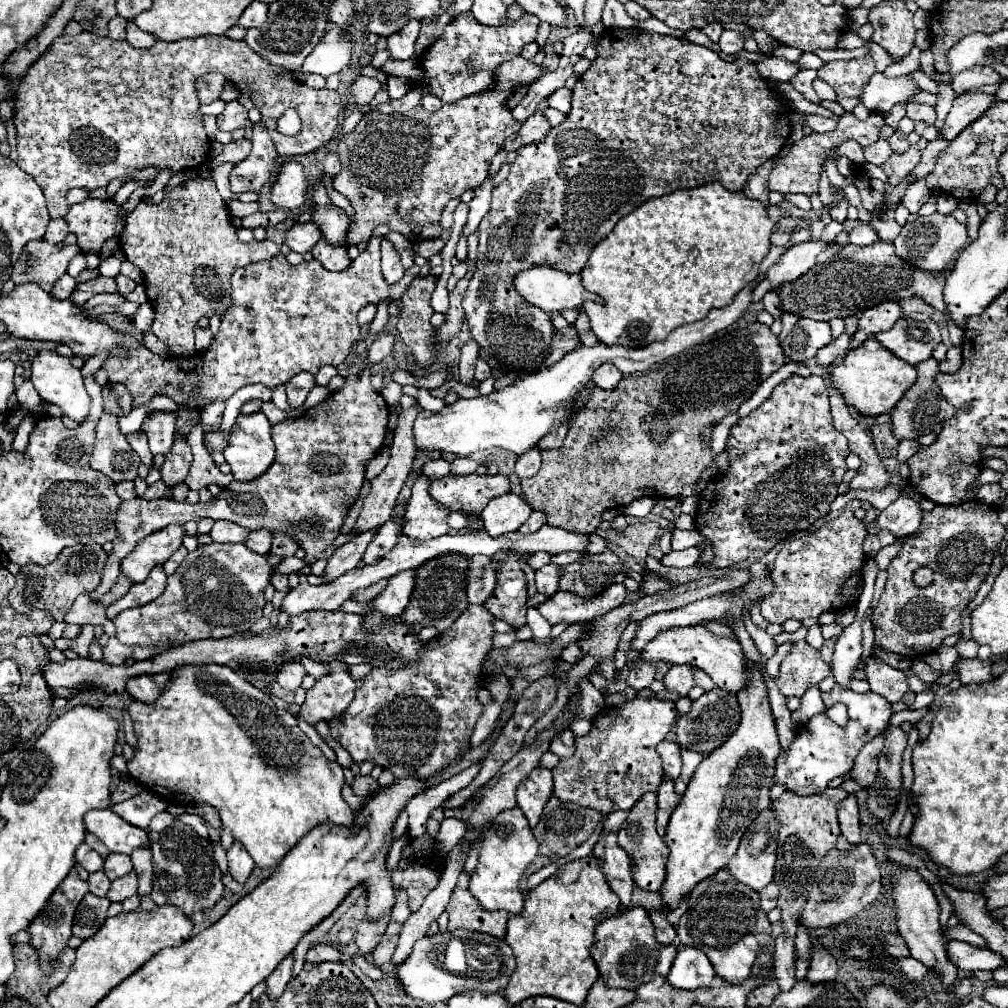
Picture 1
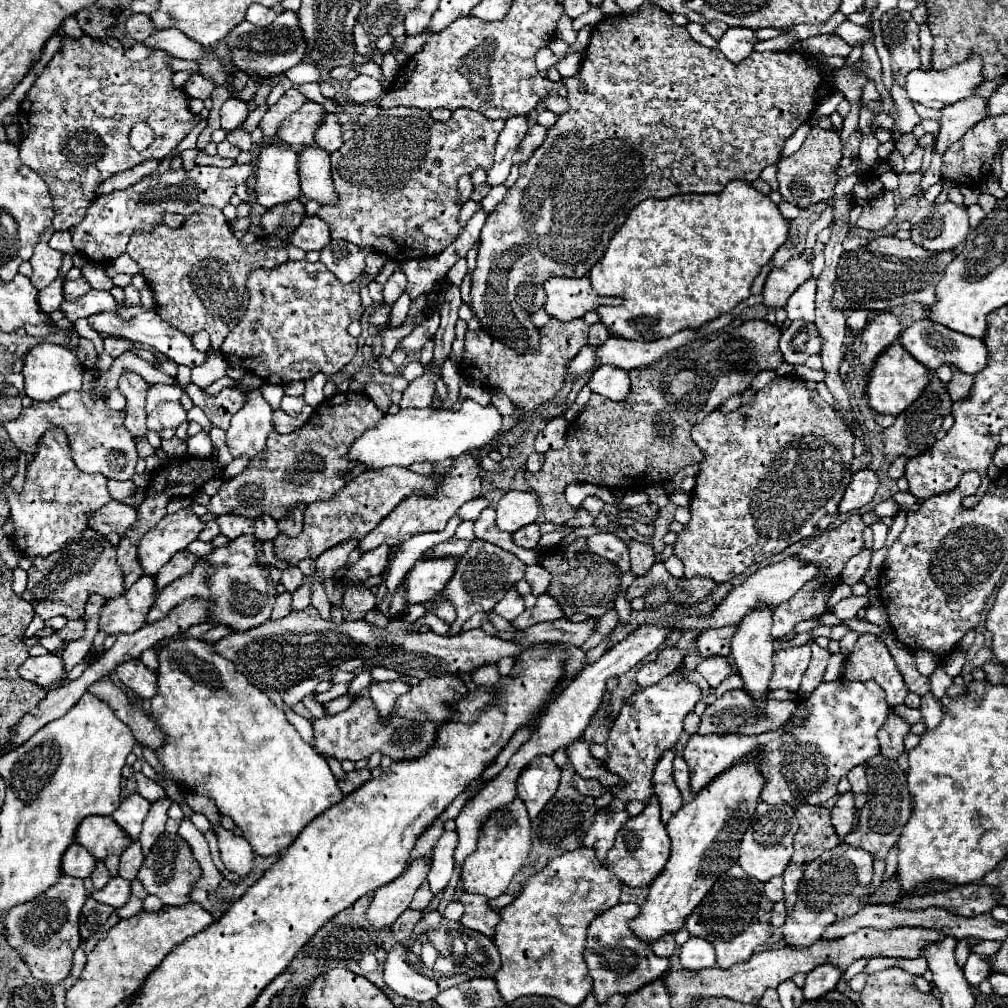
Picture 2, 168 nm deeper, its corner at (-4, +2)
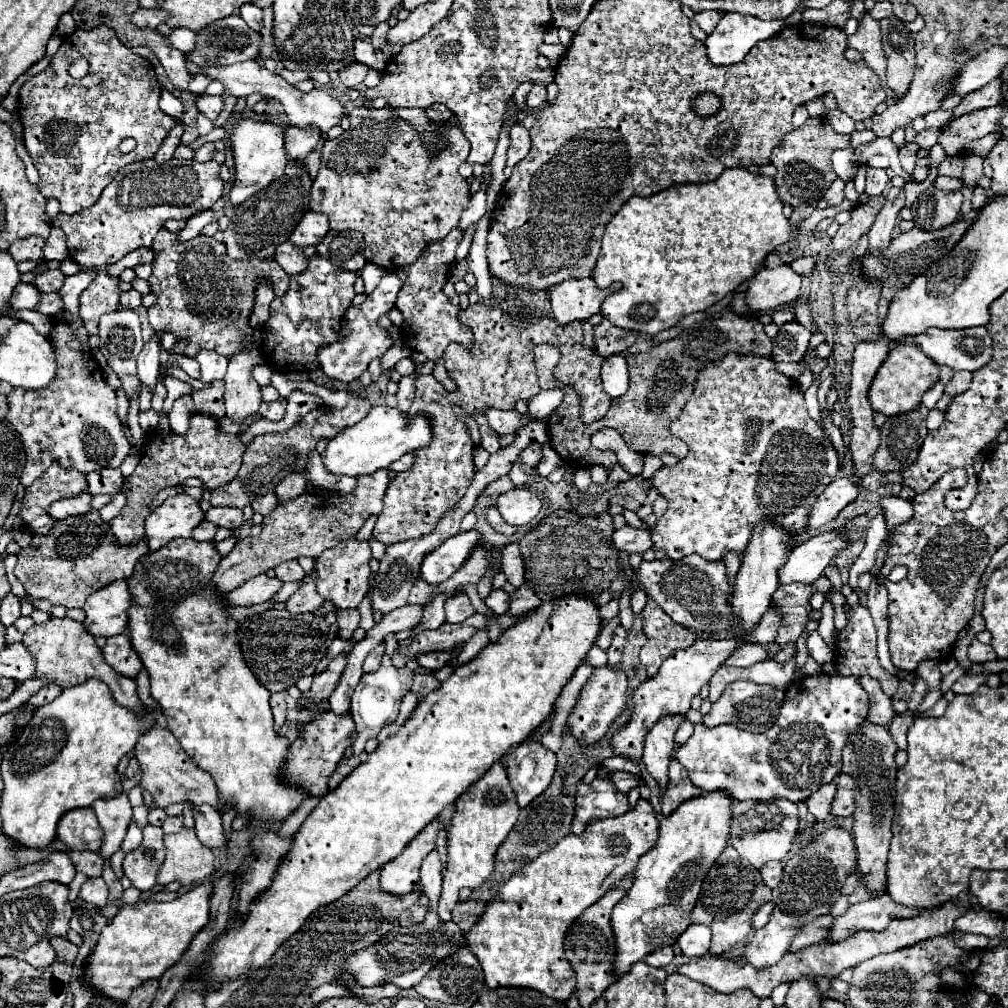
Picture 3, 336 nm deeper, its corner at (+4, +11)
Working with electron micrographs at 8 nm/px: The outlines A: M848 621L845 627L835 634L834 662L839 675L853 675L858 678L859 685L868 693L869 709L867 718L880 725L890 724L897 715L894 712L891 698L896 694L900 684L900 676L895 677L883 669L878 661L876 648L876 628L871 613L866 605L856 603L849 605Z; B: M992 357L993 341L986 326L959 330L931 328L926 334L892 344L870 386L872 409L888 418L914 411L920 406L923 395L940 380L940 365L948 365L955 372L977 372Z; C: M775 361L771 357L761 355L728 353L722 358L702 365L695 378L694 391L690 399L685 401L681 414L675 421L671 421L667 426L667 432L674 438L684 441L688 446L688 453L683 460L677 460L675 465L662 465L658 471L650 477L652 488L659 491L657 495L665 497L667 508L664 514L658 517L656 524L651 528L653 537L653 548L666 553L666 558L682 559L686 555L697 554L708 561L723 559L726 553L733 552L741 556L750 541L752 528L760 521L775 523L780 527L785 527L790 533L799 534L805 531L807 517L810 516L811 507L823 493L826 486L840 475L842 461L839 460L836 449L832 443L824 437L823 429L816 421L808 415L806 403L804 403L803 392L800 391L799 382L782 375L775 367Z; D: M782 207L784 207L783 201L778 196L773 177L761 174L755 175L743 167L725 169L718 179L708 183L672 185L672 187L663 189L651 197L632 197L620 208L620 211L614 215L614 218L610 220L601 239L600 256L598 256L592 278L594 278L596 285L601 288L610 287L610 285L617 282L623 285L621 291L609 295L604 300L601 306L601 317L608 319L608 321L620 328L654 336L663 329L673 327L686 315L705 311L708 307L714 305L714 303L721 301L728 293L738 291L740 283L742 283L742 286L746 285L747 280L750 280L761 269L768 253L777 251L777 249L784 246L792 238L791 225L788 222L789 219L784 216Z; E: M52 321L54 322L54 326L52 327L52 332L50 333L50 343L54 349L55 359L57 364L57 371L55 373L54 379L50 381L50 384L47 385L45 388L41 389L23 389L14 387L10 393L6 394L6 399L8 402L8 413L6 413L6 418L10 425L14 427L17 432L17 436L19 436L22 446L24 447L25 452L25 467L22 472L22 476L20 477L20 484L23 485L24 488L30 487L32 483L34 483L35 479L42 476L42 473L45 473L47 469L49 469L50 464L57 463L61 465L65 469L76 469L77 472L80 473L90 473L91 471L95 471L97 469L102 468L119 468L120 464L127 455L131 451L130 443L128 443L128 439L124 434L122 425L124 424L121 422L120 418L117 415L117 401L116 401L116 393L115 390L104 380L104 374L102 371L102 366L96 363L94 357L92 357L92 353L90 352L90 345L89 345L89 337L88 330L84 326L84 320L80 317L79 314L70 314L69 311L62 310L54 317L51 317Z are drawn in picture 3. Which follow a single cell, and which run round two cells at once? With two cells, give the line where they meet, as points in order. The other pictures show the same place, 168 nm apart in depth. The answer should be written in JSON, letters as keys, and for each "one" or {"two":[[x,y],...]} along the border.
{"A":{"two":[[858,677],[860,674],[872,676],[890,698]]},"B":{"two":[[909,340],[924,353],[939,366]]},"C":"one","D":"one","E":"one"}

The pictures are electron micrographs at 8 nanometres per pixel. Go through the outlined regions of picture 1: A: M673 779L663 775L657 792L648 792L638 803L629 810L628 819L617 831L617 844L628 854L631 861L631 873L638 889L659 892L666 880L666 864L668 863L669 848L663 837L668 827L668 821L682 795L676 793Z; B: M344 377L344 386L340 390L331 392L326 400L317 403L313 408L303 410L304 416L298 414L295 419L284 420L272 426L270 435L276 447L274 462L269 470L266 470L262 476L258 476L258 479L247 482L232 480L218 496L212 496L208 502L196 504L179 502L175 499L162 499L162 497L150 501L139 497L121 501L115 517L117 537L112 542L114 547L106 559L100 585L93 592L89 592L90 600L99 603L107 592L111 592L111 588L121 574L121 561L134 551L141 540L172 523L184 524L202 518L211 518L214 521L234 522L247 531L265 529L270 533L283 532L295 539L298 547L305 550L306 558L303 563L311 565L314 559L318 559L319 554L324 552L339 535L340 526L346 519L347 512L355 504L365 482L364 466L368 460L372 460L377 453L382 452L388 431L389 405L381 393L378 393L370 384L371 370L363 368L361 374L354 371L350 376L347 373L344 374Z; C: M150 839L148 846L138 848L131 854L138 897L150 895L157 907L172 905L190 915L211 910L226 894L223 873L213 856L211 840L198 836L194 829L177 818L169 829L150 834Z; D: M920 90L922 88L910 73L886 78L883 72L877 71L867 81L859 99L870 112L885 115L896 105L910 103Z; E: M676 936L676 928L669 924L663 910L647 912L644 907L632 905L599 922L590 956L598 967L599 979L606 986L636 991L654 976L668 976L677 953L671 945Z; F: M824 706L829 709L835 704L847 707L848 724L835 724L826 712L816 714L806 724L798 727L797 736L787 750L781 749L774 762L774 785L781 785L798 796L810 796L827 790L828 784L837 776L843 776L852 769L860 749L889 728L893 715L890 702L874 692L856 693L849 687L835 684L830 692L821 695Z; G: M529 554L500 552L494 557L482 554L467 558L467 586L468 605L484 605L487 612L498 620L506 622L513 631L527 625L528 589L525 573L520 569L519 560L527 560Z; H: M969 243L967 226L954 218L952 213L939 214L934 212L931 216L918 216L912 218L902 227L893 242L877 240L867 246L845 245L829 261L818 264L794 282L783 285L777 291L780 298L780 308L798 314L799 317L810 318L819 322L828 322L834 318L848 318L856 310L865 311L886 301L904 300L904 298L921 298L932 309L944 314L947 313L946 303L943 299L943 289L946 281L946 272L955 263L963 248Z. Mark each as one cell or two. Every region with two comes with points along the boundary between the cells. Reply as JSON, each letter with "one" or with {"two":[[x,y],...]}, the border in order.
{"A":{"two":[[657,792],[655,825],[656,831],[662,837]]},"B":"one","C":{"two":[[148,845],[152,854],[150,894]]},"D":"one","E":{"two":[[648,912],[649,919],[653,925],[653,937],[662,945],[670,945]]},"F":"one","G":{"two":[[493,559],[498,562],[496,583],[484,604]]},"H":{"two":[[893,242],[895,251],[903,259],[916,267],[925,271],[945,272]]}}

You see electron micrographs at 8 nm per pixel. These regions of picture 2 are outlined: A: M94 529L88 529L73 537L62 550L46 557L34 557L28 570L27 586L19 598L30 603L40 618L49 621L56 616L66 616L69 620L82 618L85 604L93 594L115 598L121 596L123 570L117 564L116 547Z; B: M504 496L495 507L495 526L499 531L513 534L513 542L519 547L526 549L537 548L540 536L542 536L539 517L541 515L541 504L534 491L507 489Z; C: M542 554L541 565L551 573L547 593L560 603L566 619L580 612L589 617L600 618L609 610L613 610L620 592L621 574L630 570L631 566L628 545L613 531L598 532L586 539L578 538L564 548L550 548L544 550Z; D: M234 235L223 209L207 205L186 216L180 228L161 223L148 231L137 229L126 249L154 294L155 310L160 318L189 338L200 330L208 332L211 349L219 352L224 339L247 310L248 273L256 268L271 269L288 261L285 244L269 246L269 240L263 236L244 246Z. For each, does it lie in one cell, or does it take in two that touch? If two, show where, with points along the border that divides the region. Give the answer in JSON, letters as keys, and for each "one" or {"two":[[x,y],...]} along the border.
{"A":"one","B":{"two":[[538,521],[527,523],[513,535]]},"C":{"two":[[585,539],[584,544],[593,553],[609,559],[621,573]]},"D":"one"}

